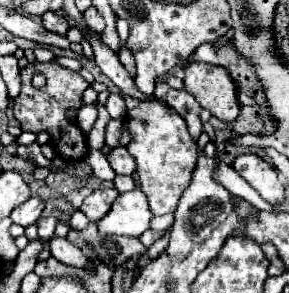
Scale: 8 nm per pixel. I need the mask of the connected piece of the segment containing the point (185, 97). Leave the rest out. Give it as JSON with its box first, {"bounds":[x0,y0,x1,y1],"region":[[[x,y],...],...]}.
{"bounds":[154,82,202,140],"region":[[[158,82],[156,84],[156,92],[154,96],[166,104],[170,104],[188,124],[190,136],[194,140],[198,140],[200,132],[202,132],[202,120],[200,120],[200,106],[194,100],[194,96],[190,96],[186,90],[172,90],[166,82]]]}

